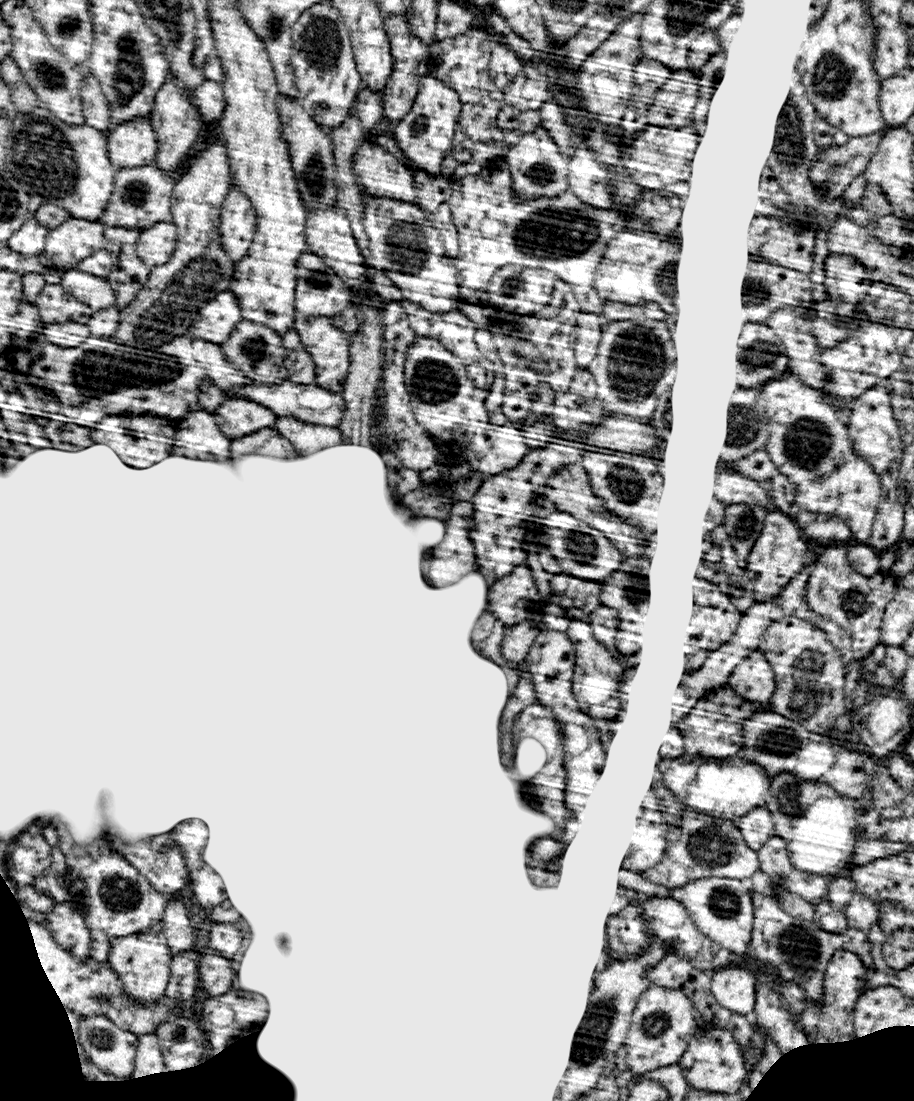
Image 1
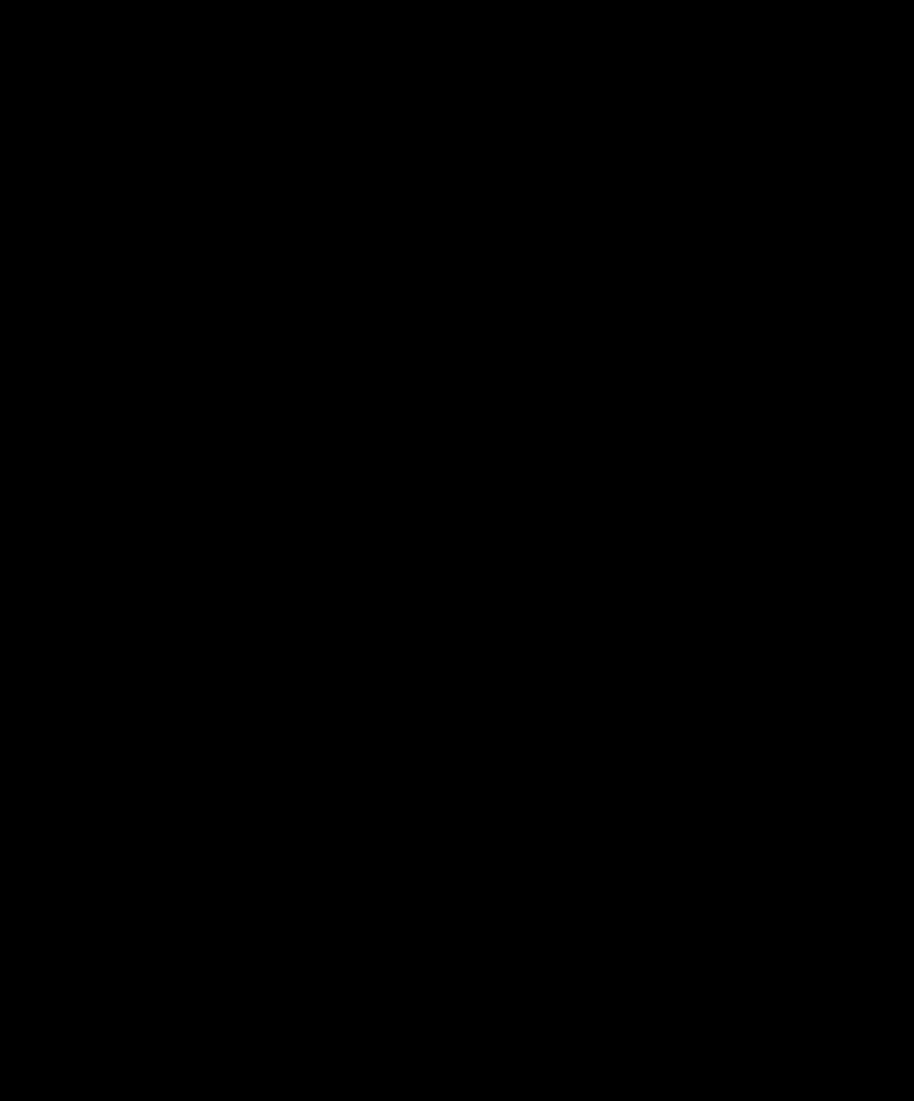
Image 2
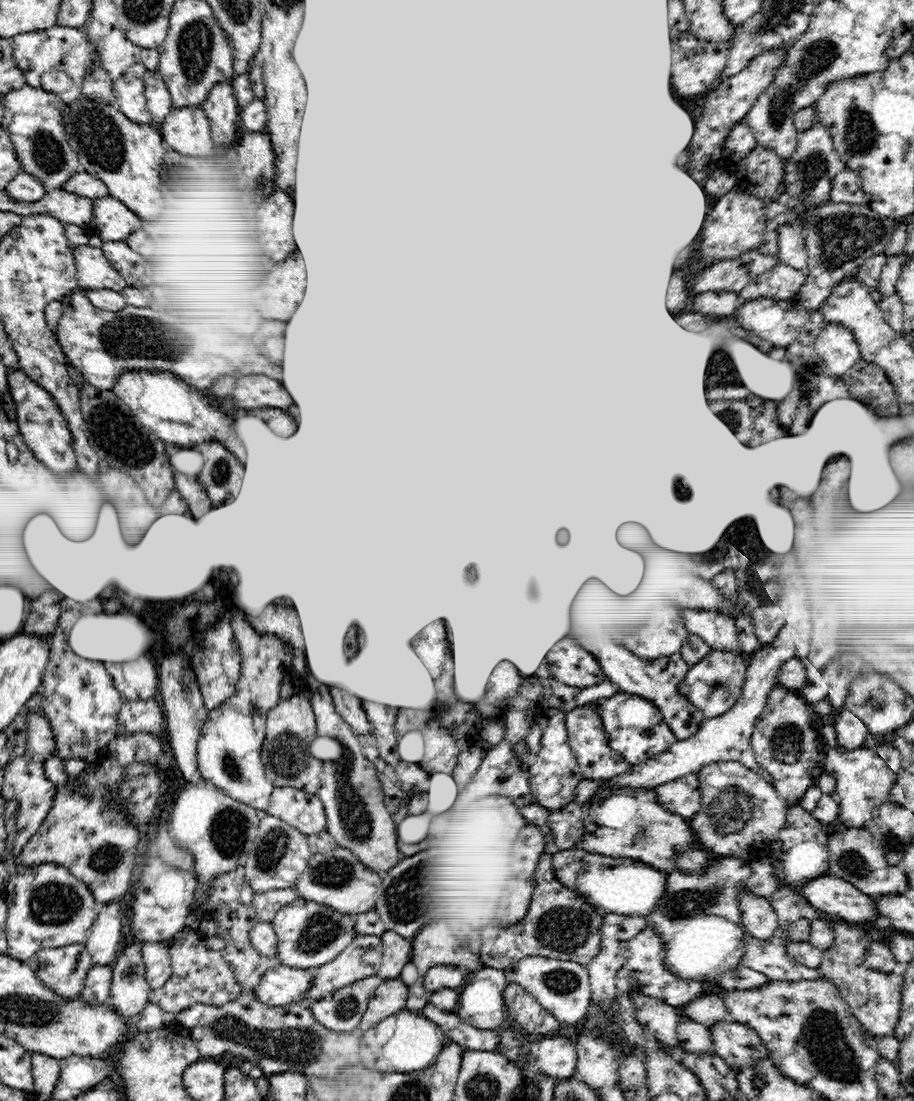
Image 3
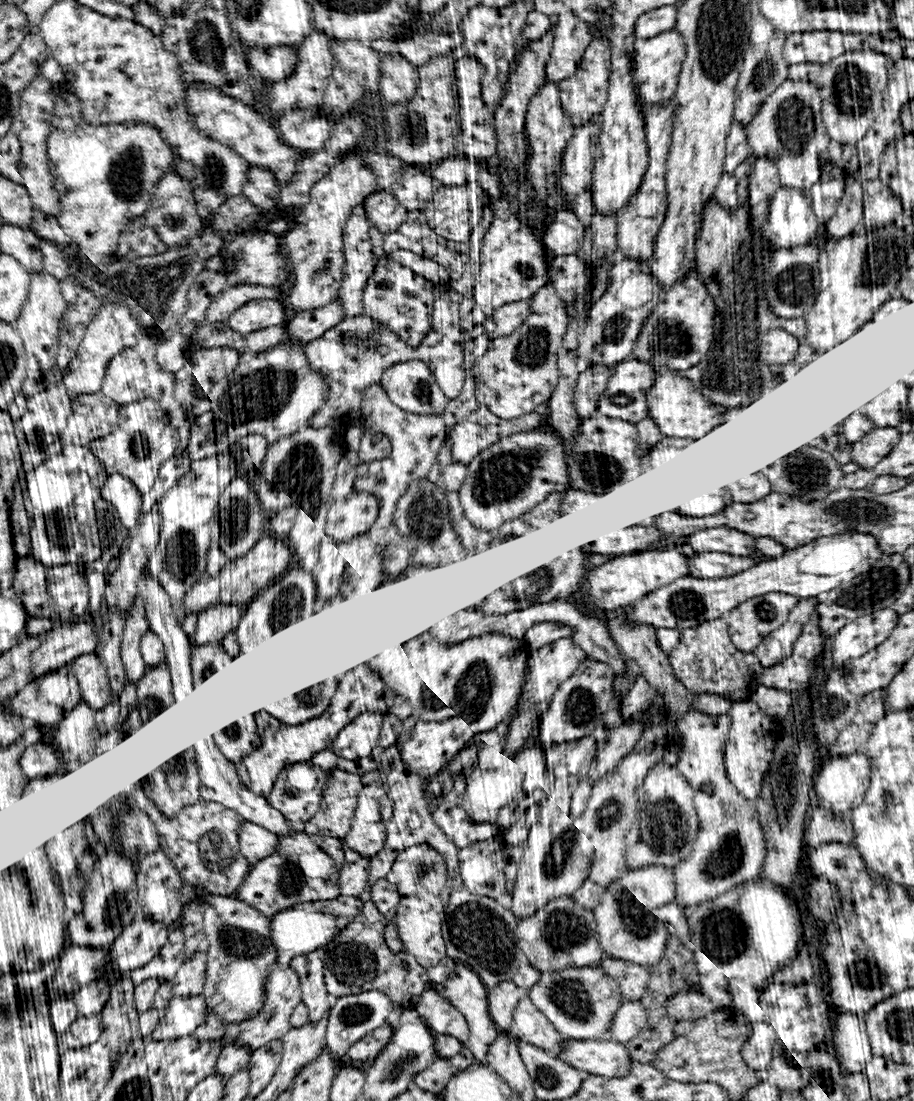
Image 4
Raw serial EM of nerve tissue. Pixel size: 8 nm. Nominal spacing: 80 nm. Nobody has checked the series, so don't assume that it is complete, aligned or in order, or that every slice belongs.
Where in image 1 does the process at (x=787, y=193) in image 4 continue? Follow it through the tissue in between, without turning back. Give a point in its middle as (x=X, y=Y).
(x=132, y=143)

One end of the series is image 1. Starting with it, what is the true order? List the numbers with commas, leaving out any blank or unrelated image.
1, 3, 4

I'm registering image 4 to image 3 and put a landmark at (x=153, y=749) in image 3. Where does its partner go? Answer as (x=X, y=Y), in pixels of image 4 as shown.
(x=817, y=859)

